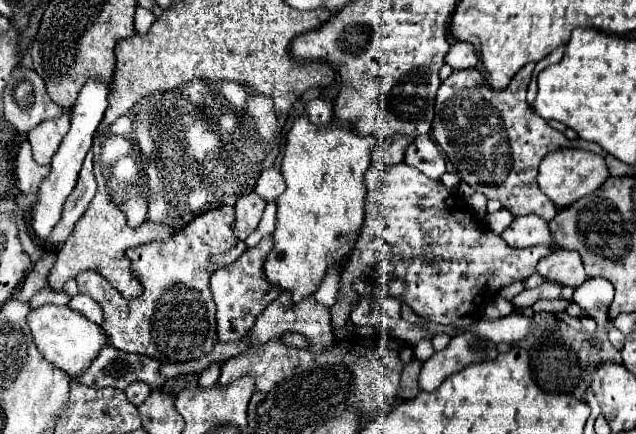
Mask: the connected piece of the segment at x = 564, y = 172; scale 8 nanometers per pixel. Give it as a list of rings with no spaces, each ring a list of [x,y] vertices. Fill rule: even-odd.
[[[560,148],[542,160],[540,170],[538,170],[538,186],[554,202],[556,210],[564,210],[572,202],[580,200],[582,196],[598,190],[606,182],[608,176],[610,174],[608,174],[608,168],[602,156],[584,152],[584,150],[576,150],[576,148]]]

